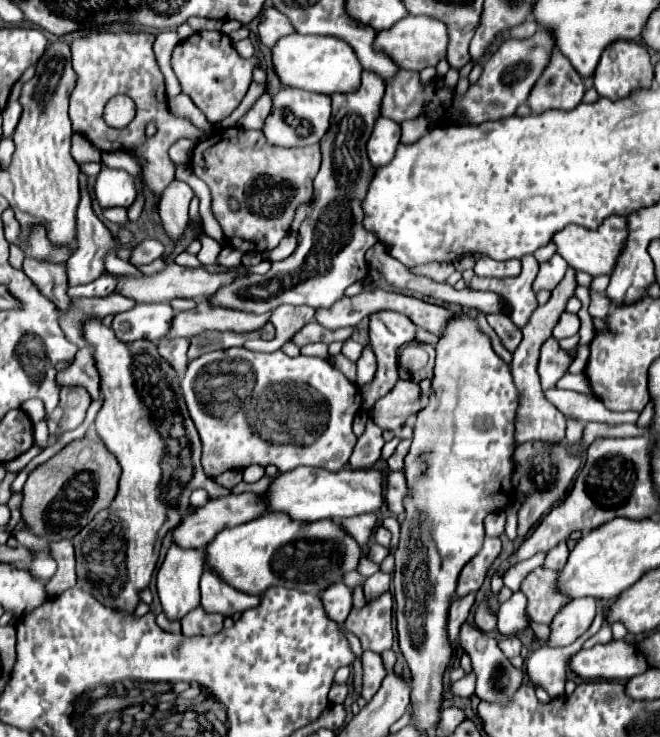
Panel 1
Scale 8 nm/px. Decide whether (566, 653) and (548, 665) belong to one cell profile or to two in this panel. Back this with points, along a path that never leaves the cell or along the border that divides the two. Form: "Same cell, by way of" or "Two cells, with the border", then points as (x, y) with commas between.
Same cell, by way of (555, 656)

